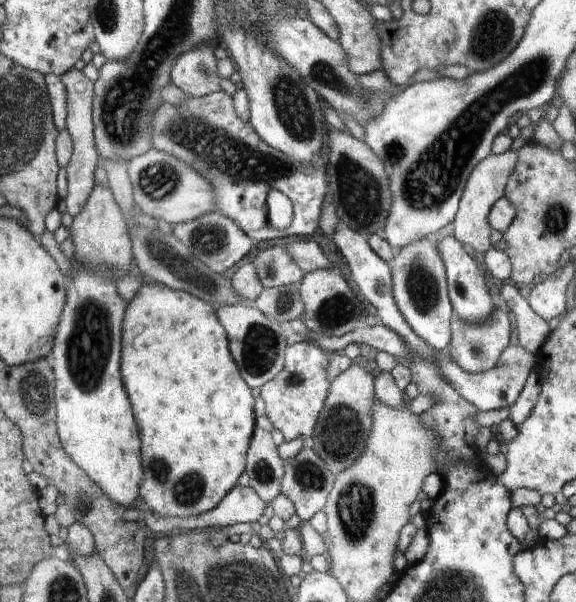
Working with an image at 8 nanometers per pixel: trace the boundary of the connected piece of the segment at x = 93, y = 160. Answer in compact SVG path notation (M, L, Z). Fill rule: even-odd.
M70 69L65 72L61 79L67 90L67 128L73 140L73 155L71 161L66 167L68 180L68 193L64 198L64 204L67 206L67 212L70 216L75 217L82 212L86 206L88 197L95 187L94 169L100 163L100 156L95 147L95 136L93 135L93 96L94 87L92 81L84 75L81 70Z

